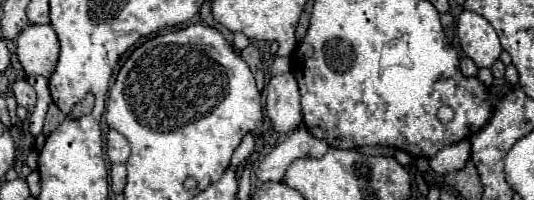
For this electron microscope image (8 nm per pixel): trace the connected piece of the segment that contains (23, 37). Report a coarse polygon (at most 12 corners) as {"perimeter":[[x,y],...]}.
{"perimeter":[[29,24],[17,58],[29,76],[49,78],[59,40],[49,24]]}

